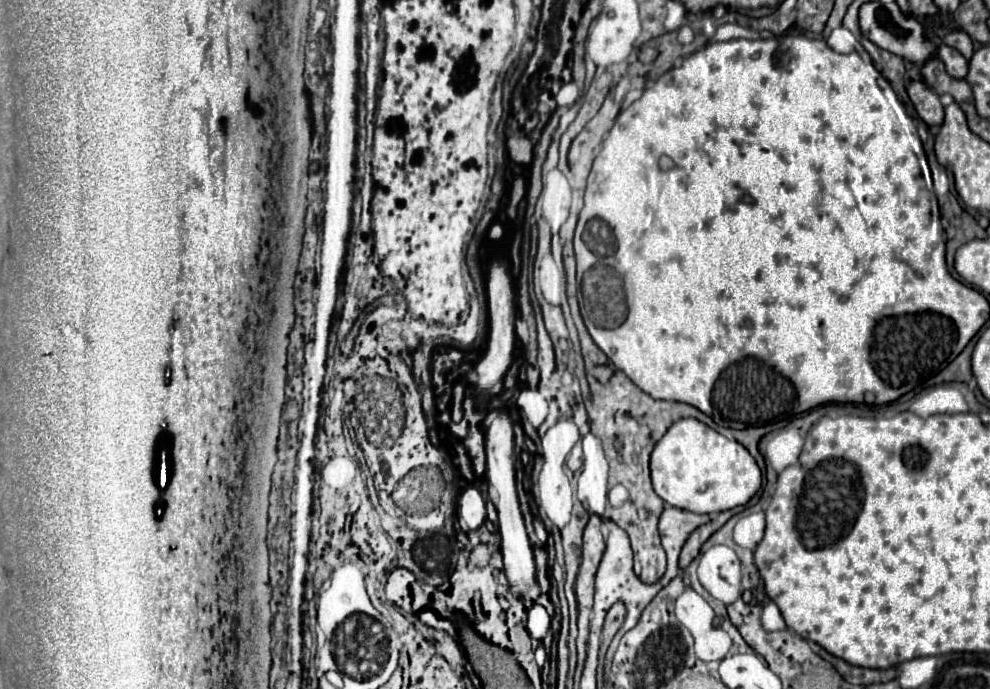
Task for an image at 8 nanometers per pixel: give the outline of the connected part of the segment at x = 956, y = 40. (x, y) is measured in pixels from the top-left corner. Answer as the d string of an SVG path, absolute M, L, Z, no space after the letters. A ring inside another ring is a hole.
M948 33L944 39L942 39L946 45L958 49L966 59L972 57L974 53L974 45L972 45L972 39L966 35L966 33Z

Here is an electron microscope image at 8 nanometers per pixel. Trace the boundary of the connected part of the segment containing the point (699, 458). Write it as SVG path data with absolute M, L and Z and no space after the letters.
M694 417L678 419L654 445L650 455L654 491L670 505L692 513L720 513L746 505L762 485L754 457L738 441L730 441Z

